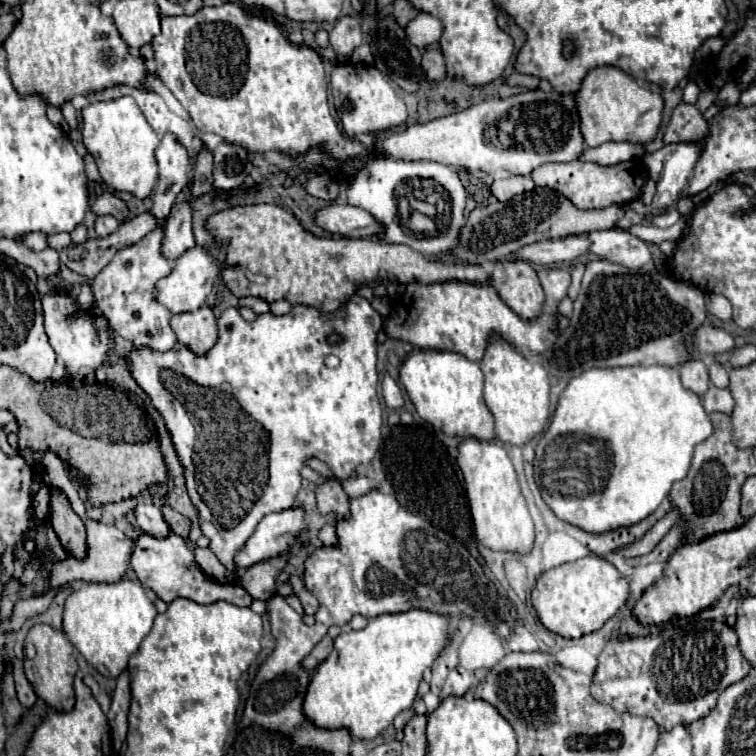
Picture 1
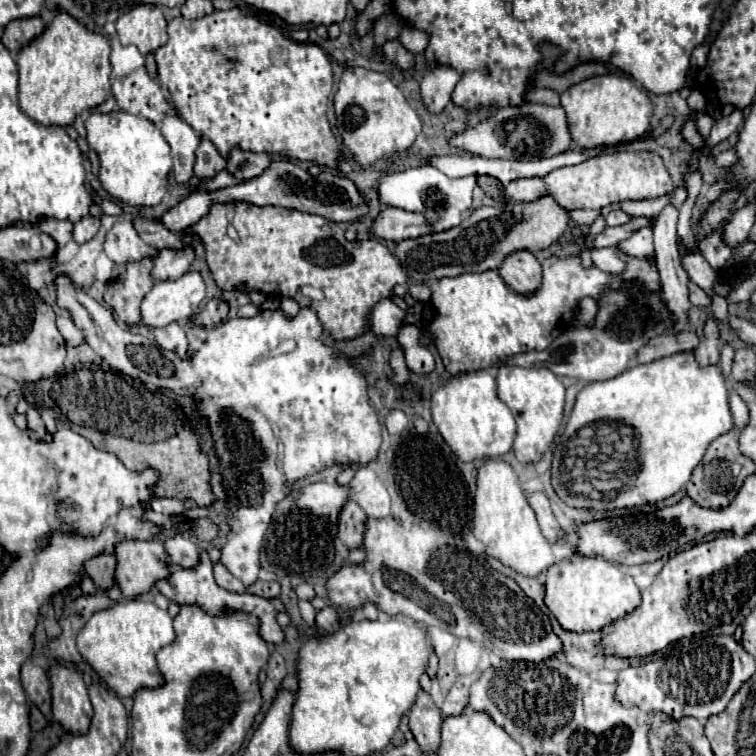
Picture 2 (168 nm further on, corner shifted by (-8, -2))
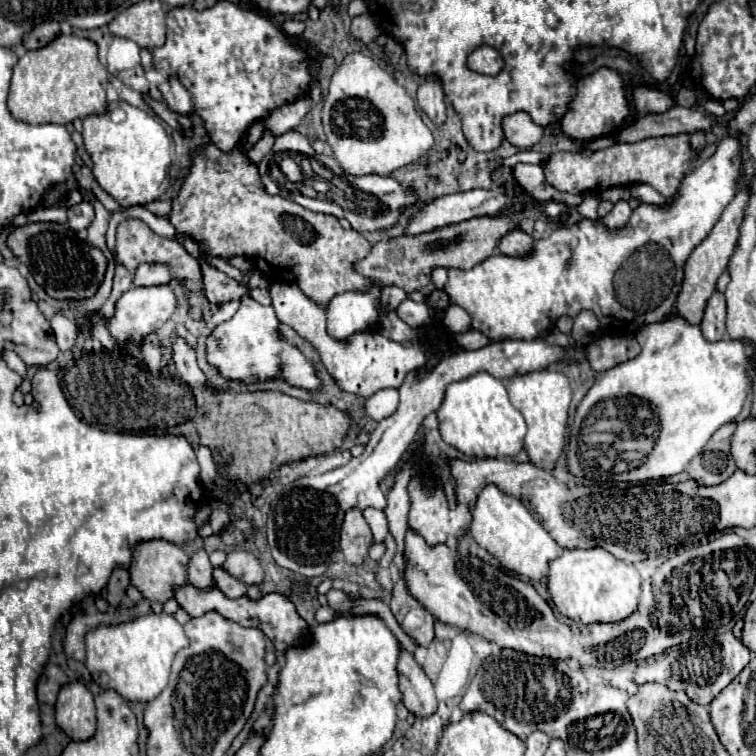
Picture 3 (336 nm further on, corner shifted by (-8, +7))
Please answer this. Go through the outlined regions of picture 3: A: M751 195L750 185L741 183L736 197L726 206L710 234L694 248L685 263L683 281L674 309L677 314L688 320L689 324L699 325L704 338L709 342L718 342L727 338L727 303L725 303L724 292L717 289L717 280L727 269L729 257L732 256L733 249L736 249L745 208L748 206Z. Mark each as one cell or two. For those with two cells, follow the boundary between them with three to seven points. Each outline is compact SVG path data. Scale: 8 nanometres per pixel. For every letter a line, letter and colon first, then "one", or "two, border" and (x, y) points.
A: two, border (716, 288), (707, 298), (700, 324)

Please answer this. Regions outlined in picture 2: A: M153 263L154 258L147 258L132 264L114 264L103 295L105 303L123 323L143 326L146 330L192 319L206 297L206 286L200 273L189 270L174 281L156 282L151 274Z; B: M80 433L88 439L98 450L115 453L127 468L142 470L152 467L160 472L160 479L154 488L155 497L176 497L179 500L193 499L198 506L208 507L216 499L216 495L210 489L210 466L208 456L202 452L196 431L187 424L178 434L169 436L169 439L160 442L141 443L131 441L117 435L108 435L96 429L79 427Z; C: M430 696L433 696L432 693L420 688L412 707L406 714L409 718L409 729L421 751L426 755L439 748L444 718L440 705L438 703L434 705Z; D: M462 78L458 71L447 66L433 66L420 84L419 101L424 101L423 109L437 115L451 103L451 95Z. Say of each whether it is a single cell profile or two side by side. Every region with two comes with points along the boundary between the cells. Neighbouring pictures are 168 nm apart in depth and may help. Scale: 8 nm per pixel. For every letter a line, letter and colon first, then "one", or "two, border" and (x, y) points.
A: two, border (156, 282), (145, 293), (139, 304), (139, 318), (142, 325)
B: one
C: one
D: one

